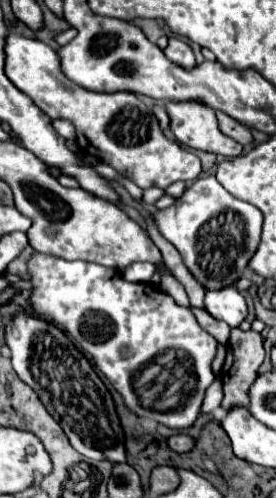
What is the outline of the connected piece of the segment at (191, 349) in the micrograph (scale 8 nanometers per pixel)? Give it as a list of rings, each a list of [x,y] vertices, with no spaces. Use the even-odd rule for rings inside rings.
[[[33,251],[27,267],[33,285],[29,303],[35,315],[47,317],[61,327],[93,361],[97,371],[107,377],[115,391],[121,393],[125,405],[135,415],[155,419],[171,429],[183,429],[195,423],[201,413],[203,393],[213,381],[211,363],[217,355],[217,341],[199,327],[187,307],[175,303],[173,297],[153,283],[129,283],[119,271],[97,263],[65,261]],[[167,349],[183,349],[183,353],[189,355],[193,361],[193,387],[189,387],[189,391],[169,391],[169,387],[163,385],[165,389],[161,389],[163,393],[159,397],[139,395],[135,381],[137,375],[141,375],[143,363]]]

